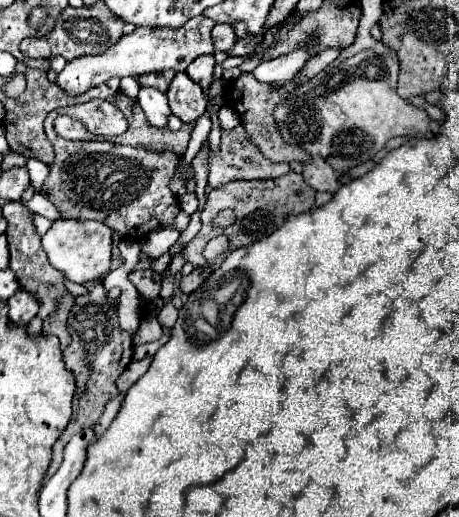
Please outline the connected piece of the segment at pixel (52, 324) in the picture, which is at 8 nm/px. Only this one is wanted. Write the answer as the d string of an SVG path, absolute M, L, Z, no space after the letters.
M62 302L62 306L58 308L58 314L54 314L54 318L50 318L50 322L44 322L44 328L42 328L44 336L58 336L58 340L62 344L62 350L68 348L70 342L72 342L70 332L68 332L70 308L72 308L72 304Z

